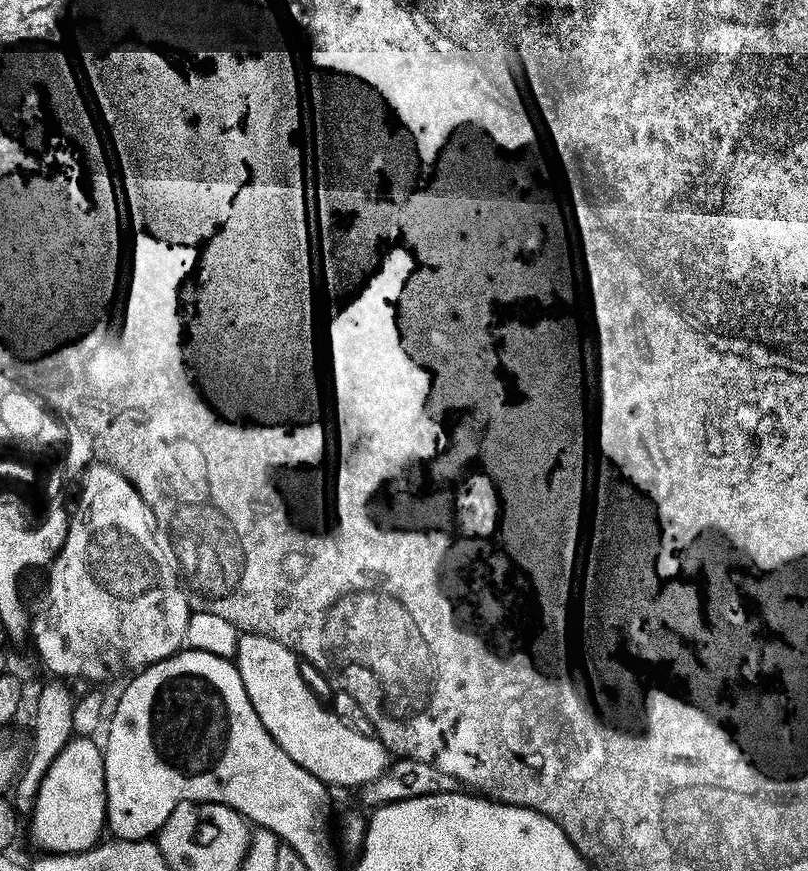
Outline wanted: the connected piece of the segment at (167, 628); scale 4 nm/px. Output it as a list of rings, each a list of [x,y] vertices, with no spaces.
[[[96,462],[79,485],[65,544],[46,568],[48,581],[36,604],[36,613],[33,611],[30,616],[30,640],[36,643],[41,662],[56,675],[53,677],[108,680],[127,668],[147,668],[181,651],[190,600],[184,597],[185,589],[173,557],[160,549],[157,528],[150,506],[146,506],[135,486],[116,468]]]

